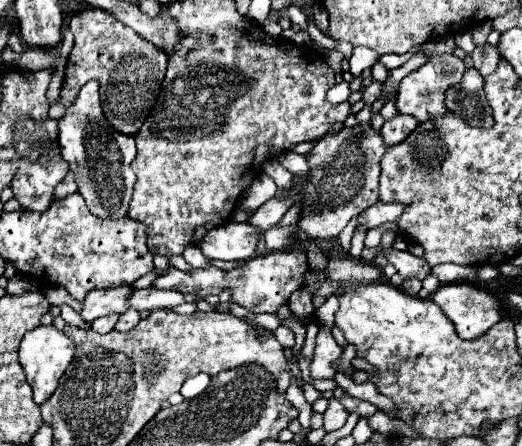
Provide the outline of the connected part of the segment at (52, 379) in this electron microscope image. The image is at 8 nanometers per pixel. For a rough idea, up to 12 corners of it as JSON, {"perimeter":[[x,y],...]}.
{"perimeter":[[54,325],[28,331],[20,365],[40,405],[76,345]]}

